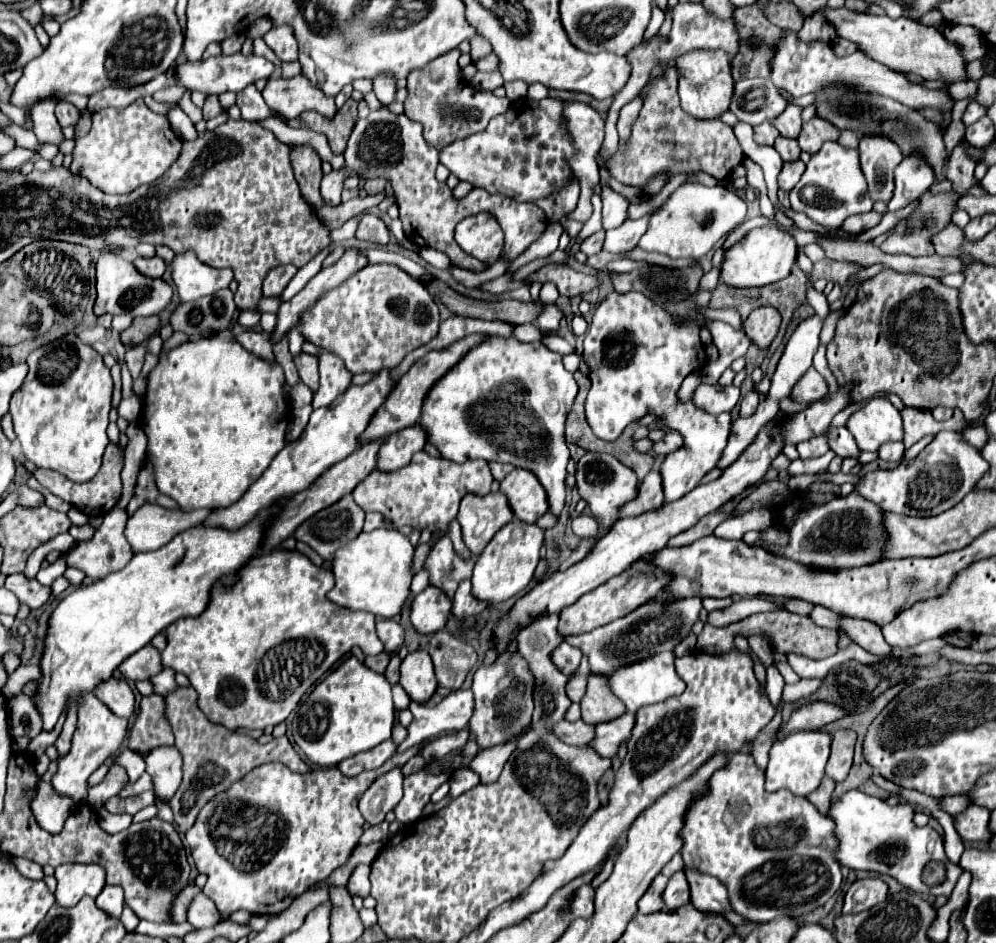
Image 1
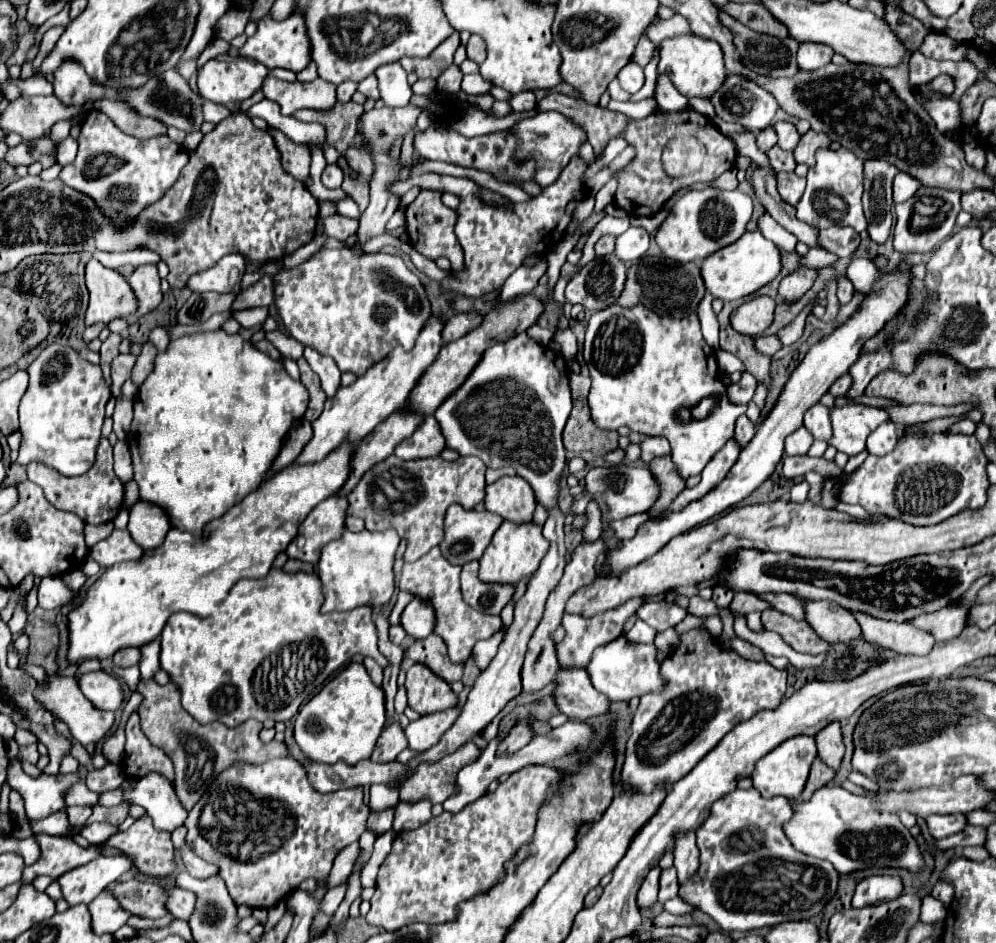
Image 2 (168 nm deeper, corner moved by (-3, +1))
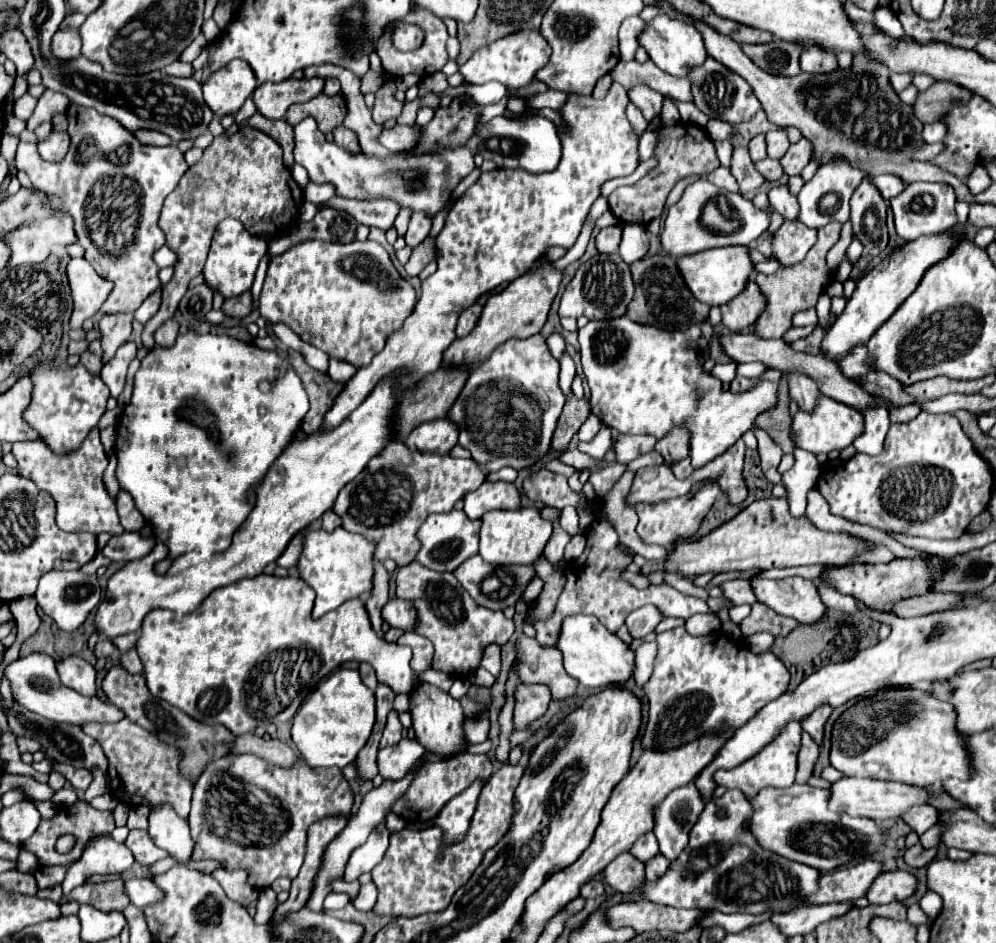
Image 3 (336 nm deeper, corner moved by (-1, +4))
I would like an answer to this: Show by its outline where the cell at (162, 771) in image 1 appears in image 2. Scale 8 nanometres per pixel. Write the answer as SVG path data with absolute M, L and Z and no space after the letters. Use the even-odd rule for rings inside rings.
M156 772L140 778L136 788L126 792L126 800L144 806L158 830L172 832L176 826L182 826L188 816L174 794L174 784Z

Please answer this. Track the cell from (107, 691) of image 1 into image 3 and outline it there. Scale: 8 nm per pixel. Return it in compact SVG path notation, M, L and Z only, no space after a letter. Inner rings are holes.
M70 655L60 661L56 661L60 683L64 687L70 687L82 695L94 697L96 695L96 669L84 661L82 657Z

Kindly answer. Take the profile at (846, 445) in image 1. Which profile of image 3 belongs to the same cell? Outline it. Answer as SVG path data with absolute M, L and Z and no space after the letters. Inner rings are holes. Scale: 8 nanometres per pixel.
M792 371L788 373L788 387L790 387L790 397L800 405L800 409L812 411L816 407L820 391L810 377L802 375L800 371Z

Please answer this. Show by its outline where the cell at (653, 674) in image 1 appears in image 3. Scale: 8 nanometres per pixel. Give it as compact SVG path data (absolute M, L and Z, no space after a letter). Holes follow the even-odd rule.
M570 615L562 621L562 631L558 635L558 643L554 645L564 659L564 669L570 677L574 677L580 685L592 689L604 689L622 685L634 667L634 651L628 649L614 633L606 631L604 625L594 615Z

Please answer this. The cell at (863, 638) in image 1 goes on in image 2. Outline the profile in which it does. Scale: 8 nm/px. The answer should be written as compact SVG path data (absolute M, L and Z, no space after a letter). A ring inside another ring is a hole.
M806 600L806 622L818 632L820 638L824 638L830 644L864 638L858 620L836 602Z

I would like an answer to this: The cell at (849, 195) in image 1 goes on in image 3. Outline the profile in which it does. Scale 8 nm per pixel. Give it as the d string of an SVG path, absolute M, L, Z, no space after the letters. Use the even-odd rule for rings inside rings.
M834 161L834 163L826 163L822 165L814 177L804 183L800 195L798 195L798 203L800 203L800 221L810 227L810 229L820 229L832 221L844 223L850 219L850 195L854 193L854 189L858 187L858 183L862 183L864 173L850 167L846 161ZM806 219L822 219L822 221L806 221Z

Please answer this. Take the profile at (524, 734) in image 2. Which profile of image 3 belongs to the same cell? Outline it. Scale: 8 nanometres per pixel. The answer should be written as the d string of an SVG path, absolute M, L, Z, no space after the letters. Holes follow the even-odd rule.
M518 683L514 689L514 699L514 727L524 729L528 723L546 713L552 695L546 685Z

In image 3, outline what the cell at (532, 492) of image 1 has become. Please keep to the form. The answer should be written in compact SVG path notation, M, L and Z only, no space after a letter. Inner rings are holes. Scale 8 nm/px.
M484 481L476 491L464 495L464 513L468 519L480 519L486 511L494 509L518 509L520 491L514 483Z

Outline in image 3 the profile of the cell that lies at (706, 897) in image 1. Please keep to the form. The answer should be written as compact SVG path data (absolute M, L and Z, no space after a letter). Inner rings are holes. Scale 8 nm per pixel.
M690 781L666 795L662 805L654 809L652 833L658 839L660 853L668 861L674 861L688 845L688 835L698 821L704 805L706 801L702 799L694 781Z

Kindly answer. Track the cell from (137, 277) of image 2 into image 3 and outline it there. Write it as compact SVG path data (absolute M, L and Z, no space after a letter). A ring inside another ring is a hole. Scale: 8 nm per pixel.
M134 313L122 315L102 315L100 319L100 343L102 343L102 363L110 361L116 349L128 341L132 331Z

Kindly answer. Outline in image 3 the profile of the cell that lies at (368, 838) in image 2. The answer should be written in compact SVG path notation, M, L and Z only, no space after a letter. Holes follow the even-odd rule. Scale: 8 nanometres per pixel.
M382 823L382 827L376 827L370 833L370 839L366 839L366 843L362 847L352 851L342 879L344 881L356 881L362 873L372 871L382 861L382 857L386 853L388 837L390 837L390 831L388 831L386 823Z

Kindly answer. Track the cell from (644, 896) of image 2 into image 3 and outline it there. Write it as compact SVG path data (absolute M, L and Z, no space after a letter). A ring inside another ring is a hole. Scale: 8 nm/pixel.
M622 853L602 873L604 873L606 883L614 891L618 891L618 893L630 893L644 879L644 863L640 863L630 853Z

